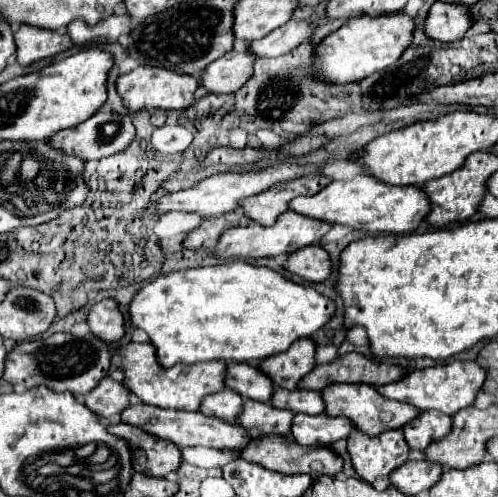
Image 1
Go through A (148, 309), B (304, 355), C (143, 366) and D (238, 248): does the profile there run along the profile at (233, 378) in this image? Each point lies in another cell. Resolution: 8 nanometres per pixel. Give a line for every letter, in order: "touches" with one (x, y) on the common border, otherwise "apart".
A: touches (244, 362)
B: touches (267, 375)
C: touches (225, 374)
D: apart

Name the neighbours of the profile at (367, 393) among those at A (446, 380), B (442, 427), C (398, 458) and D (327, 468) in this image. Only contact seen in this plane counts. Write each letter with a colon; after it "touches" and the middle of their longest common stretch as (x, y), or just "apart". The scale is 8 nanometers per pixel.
A: touches (398, 400)
B: touches (411, 420)
C: touches (378, 433)
D: apart

